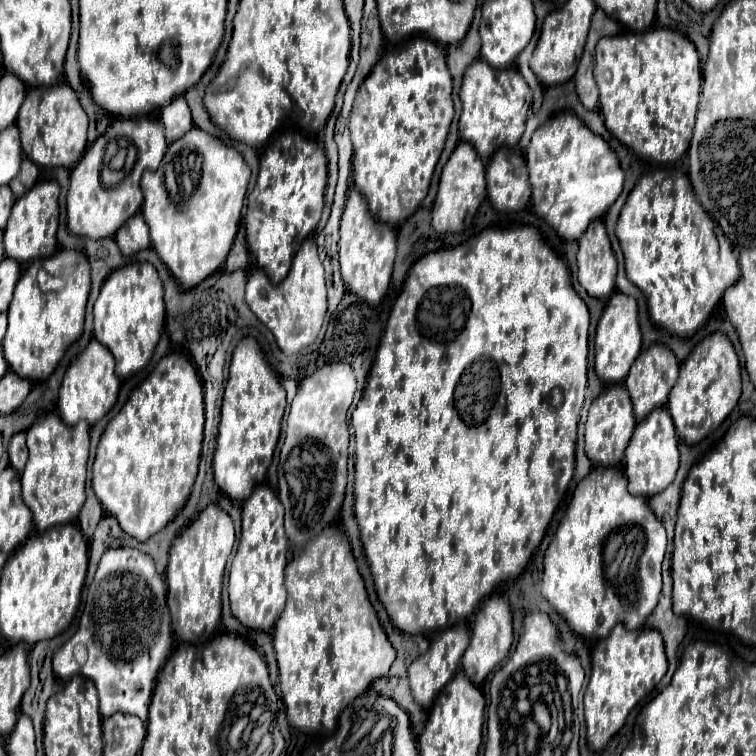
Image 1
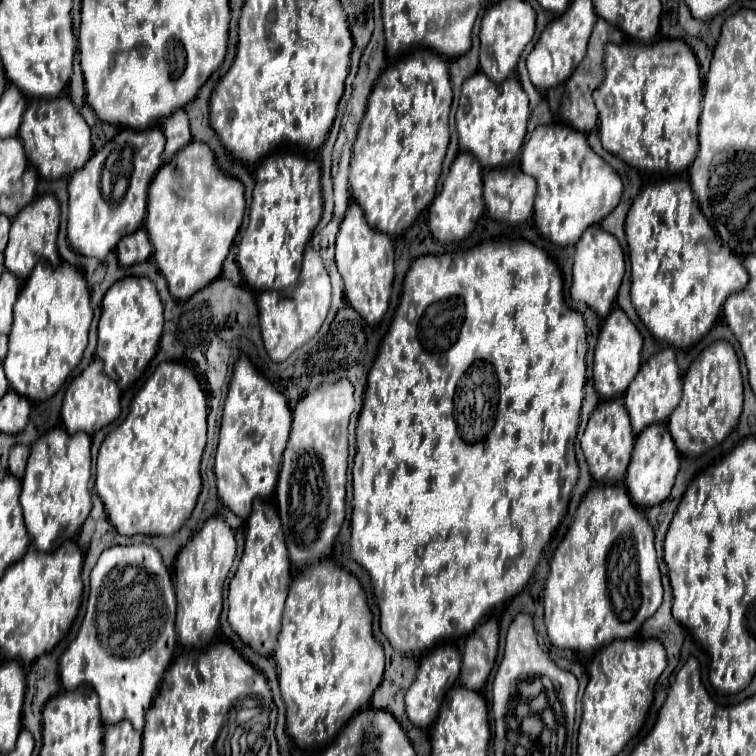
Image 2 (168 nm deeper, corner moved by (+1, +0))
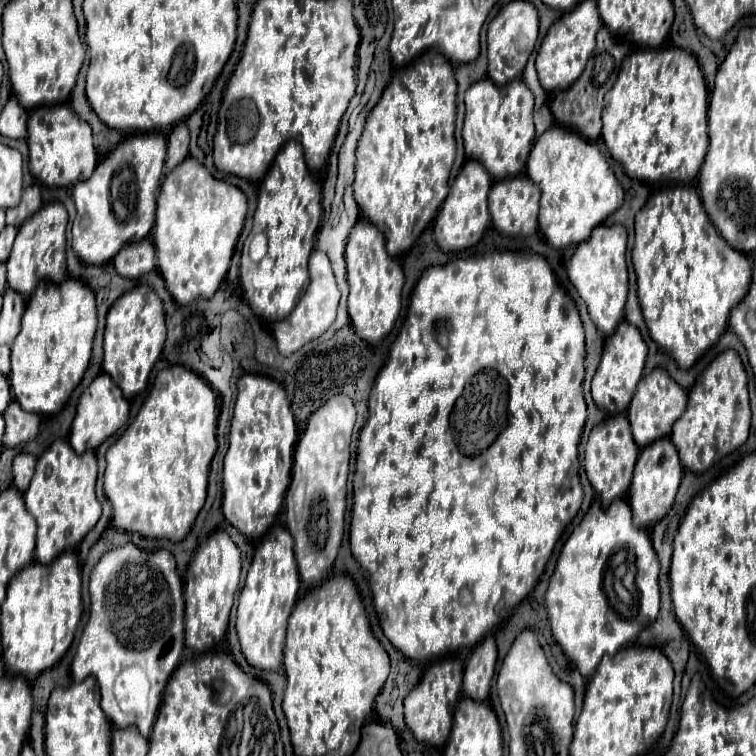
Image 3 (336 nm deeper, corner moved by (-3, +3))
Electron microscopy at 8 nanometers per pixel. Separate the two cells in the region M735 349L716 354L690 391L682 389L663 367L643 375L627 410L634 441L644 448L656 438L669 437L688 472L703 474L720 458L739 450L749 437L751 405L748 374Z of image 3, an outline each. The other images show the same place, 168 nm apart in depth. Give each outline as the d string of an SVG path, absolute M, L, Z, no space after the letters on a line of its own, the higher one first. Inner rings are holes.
M735 349L716 354L688 392L687 407L672 427L671 440L688 472L703 474L720 458L739 450L749 437L748 374Z
M656 367L651 373L643 375L627 410L636 445L644 448L650 442L656 441L656 438L671 436L674 423L683 415L687 407L687 400L688 391L682 389L663 367Z

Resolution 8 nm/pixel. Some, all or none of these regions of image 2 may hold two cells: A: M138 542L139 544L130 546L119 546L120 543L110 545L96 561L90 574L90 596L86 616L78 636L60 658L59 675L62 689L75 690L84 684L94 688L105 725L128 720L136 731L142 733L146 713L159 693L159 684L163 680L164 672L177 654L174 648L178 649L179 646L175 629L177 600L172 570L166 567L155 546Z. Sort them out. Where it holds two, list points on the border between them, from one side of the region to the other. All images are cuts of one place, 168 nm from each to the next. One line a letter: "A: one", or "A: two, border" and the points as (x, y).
A: one

